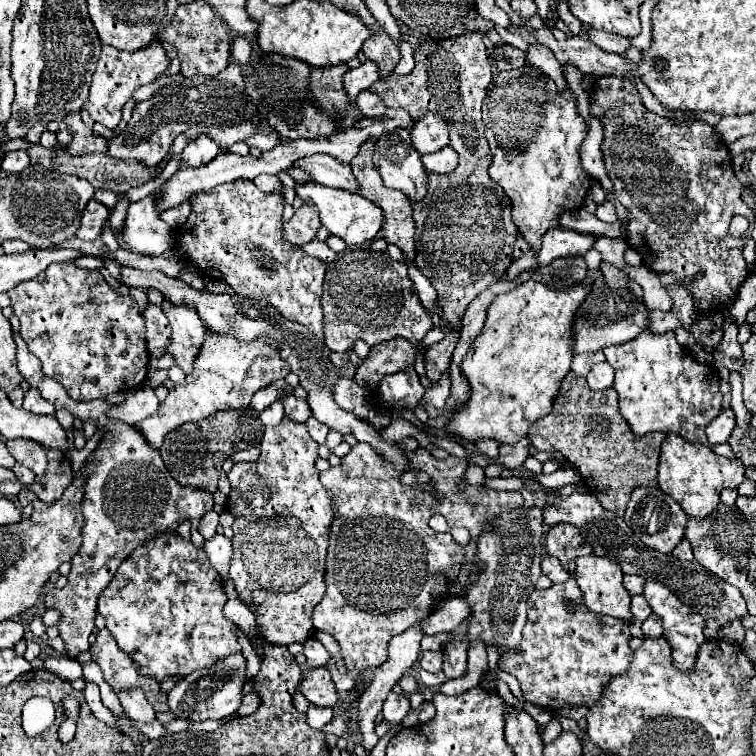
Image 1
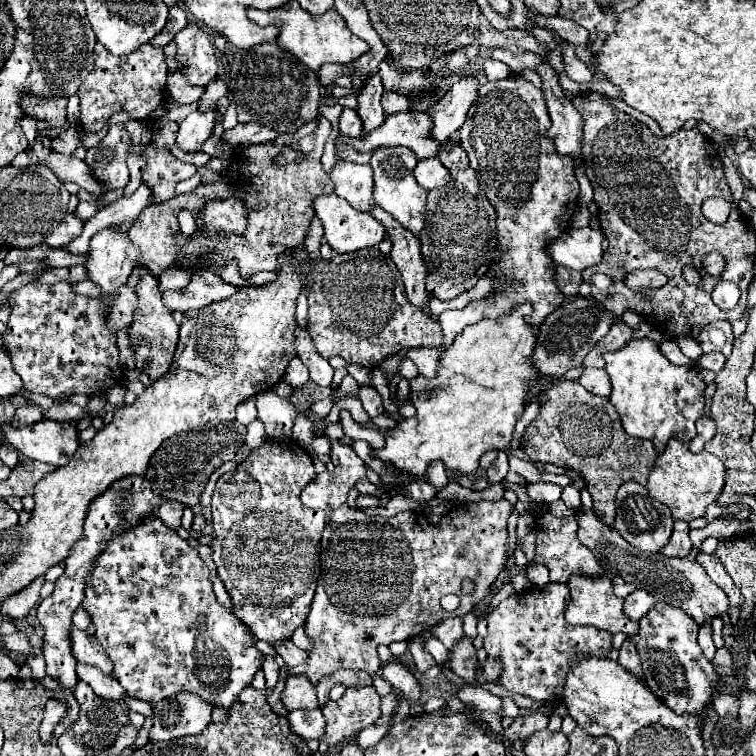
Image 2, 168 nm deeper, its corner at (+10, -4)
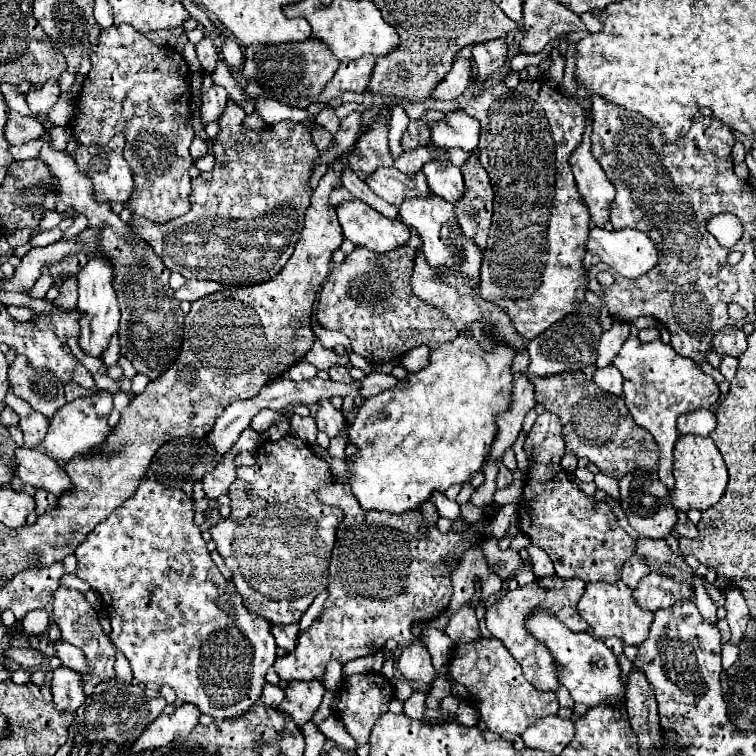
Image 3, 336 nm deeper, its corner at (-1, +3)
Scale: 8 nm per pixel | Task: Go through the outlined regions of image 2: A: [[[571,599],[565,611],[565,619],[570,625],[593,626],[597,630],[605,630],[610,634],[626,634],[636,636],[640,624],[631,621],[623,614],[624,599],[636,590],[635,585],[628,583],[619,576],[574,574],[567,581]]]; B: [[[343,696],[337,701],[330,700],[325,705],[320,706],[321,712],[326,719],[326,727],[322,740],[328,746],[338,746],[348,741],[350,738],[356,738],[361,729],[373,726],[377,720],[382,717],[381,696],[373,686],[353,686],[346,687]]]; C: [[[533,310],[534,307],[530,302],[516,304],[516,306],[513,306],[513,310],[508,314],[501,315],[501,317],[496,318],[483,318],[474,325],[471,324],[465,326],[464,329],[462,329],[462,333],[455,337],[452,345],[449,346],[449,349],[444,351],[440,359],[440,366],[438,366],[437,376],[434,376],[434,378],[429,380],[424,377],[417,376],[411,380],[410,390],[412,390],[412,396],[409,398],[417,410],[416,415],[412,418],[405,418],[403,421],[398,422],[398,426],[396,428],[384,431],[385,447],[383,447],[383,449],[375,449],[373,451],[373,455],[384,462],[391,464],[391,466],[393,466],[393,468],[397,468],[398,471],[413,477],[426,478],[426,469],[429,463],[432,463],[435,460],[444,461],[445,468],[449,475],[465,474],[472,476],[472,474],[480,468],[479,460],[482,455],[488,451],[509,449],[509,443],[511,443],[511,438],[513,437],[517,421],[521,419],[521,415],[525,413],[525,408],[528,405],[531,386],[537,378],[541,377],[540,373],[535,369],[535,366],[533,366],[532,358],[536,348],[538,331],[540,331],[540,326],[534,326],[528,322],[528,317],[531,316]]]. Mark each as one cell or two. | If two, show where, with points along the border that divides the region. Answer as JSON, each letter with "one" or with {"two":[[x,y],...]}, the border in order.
{"A":{"two":[[611,577],[613,593],[623,599]]},"B":"one","C":"one"}

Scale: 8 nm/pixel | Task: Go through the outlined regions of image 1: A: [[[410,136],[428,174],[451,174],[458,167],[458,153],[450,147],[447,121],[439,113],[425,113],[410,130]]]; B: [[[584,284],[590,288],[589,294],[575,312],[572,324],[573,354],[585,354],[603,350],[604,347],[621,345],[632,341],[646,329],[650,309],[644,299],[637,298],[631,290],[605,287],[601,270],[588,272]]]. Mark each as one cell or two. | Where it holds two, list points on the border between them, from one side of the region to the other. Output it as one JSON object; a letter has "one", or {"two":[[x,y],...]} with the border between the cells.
{"A":{"two":[[449,146],[445,145],[421,156]]},"B":"one"}

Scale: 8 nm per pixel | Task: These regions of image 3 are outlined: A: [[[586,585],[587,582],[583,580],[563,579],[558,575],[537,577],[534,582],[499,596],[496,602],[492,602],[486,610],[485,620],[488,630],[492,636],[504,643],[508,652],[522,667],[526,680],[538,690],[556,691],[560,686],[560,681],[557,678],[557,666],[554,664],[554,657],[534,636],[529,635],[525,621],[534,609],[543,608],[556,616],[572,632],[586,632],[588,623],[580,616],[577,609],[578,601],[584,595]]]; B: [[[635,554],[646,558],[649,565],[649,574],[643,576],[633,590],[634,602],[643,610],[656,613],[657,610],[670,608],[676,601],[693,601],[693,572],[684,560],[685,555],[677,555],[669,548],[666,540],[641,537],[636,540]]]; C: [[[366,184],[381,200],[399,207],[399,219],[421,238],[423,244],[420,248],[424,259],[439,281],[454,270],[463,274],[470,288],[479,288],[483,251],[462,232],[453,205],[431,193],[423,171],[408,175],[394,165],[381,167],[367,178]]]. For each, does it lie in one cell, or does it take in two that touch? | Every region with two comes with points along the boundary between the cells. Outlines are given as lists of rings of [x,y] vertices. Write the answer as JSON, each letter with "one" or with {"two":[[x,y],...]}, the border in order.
{"A":"one","B":{"two":[[651,572],[657,572],[679,582],[685,581],[691,585]]},"C":{"two":[[431,194],[427,197],[409,197],[398,206]]}}

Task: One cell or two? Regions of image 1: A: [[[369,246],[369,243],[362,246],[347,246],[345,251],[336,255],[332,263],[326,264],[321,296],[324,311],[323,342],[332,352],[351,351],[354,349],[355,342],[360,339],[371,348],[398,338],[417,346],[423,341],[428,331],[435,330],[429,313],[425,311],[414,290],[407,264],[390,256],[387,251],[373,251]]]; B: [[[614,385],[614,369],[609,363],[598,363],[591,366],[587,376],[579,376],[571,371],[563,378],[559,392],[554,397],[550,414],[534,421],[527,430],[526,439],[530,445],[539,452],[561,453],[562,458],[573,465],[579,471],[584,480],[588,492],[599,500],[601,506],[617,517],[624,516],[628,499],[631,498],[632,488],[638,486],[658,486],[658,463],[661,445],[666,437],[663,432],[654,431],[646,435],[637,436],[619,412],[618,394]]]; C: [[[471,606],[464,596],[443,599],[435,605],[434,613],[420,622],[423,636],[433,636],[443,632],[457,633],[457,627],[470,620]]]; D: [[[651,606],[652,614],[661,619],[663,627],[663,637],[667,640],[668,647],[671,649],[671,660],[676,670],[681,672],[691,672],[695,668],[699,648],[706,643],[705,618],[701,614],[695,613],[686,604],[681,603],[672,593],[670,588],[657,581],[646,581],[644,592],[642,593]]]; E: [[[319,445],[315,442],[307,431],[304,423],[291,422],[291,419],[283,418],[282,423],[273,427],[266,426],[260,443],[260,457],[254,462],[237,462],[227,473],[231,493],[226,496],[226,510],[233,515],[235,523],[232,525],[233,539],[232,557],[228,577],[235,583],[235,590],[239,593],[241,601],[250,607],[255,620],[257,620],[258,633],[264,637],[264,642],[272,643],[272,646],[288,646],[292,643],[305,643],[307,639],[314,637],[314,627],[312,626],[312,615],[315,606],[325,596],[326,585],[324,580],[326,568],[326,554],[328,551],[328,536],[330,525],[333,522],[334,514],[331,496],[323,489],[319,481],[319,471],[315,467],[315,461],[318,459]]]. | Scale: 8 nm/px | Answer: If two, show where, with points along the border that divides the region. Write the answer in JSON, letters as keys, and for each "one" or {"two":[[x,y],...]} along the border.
{"A":"one","B":{"two":[[586,376],[586,383],[594,390],[612,387]]},"C":"one","D":"one","E":"one"}

